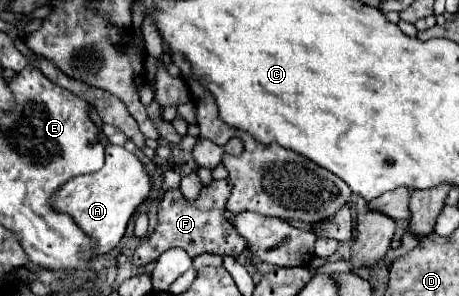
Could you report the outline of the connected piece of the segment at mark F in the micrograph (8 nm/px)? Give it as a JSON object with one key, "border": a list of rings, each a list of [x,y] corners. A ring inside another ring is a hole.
{"border":[[[230,179],[212,181],[210,185],[202,187],[200,195],[194,201],[184,199],[180,189],[170,189],[164,193],[160,205],[158,205],[158,225],[152,235],[144,237],[136,251],[134,251],[134,265],[144,267],[152,261],[156,261],[164,251],[172,247],[184,249],[190,257],[198,257],[202,253],[216,253],[220,257],[238,257],[246,249],[246,239],[234,229],[234,225],[224,217],[226,201],[232,191]]]}

